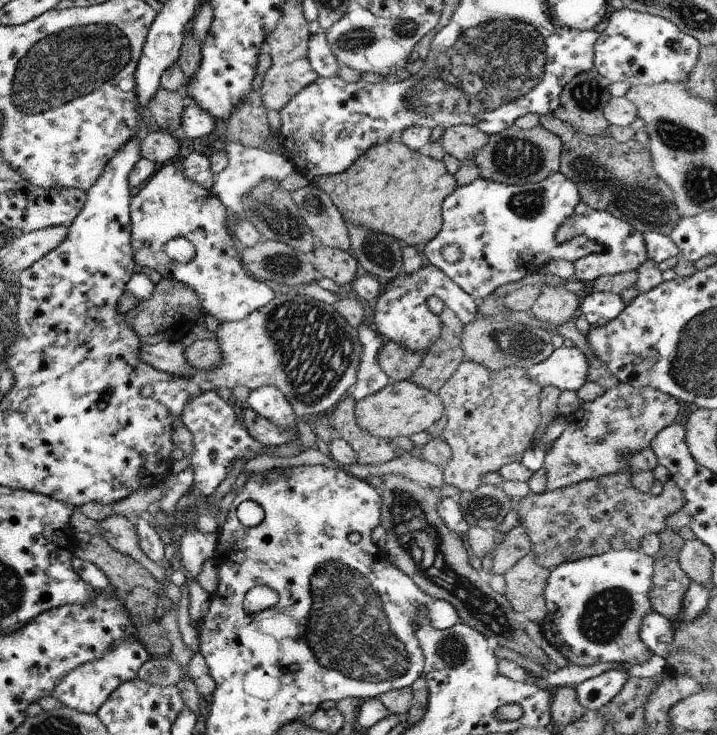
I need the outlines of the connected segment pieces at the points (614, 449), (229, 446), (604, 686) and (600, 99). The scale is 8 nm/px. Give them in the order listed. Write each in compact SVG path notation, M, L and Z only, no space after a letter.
M617 383L613 388L578 406L575 420L569 422L553 441L549 452L544 454L545 488L552 491L585 479L621 472L627 466L627 456L649 447L651 439L662 428L669 426L679 407L677 401L654 388L633 388L629 384Z
M206 391L199 396L193 396L185 410L181 412L180 421L191 434L193 450L188 467L193 470L192 484L199 490L200 497L207 497L225 478L236 459L253 458L263 450L263 445L249 436L241 418L233 412L232 404L226 404L215 391Z
M612 668L601 672L600 675L585 679L575 685L575 694L577 702L587 708L588 711L597 711L603 705L606 705L613 696L615 696L623 684L627 682L629 675L626 670Z
M593 68L573 76L562 88L561 94L559 94L559 104L554 112L551 112L551 115L561 122L569 124L575 133L600 138L606 136L606 128L609 124L602 112L611 97L607 91L609 84L610 82Z

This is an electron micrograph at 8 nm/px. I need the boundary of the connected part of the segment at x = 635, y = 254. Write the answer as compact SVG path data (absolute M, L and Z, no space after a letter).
M588 210L581 215L569 216L555 232L555 243L569 242L571 238L585 235L587 242L595 245L595 250L589 252L587 256L572 262L574 268L574 280L580 280L586 285L590 285L597 276L605 274L613 276L619 272L631 272L637 266L643 264L647 259L645 244L641 233L633 230L624 220L617 220L616 216L611 216L609 212L599 212L598 210Z

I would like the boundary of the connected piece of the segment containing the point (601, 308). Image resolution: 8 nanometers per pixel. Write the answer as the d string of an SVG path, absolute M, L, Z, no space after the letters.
M589 292L581 296L578 314L585 316L590 326L601 326L613 320L624 307L620 294Z

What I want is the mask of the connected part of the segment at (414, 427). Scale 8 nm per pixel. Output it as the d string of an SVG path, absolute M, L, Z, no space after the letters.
M409 381L388 382L379 392L354 402L357 426L363 432L369 432L373 438L388 440L395 436L408 437L429 430L429 426L437 422L443 412L443 405L436 394Z

